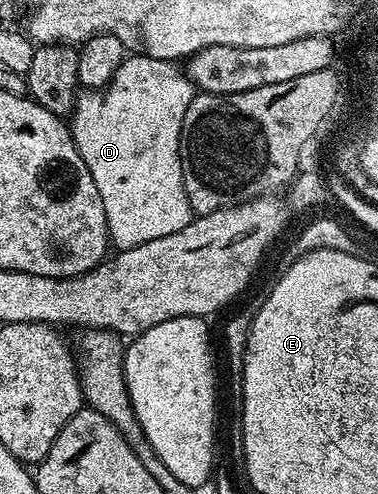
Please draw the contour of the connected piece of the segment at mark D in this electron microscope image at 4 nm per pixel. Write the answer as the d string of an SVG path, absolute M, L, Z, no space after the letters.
M133 54L126 57L108 86L78 93L77 103L73 105L73 143L95 180L95 188L99 188L99 200L103 200L109 237L118 251L147 244L147 240L159 240L159 236L171 236L171 232L187 228L187 224L195 217L193 209L189 207L181 171L183 116L195 97L195 87L177 68L167 60Z

